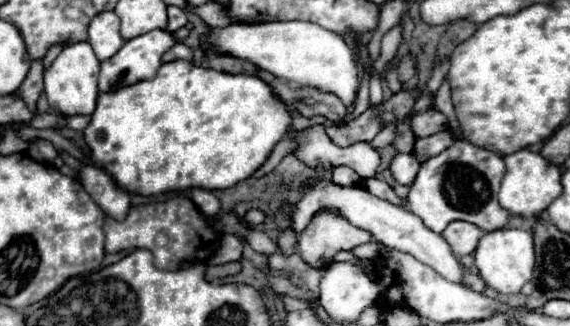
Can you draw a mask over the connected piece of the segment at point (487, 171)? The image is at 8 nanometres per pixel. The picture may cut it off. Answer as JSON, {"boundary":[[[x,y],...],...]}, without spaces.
{"boundary":[[[457,139],[443,153],[427,159],[421,165],[417,179],[409,187],[407,209],[417,217],[421,217],[423,223],[435,233],[443,233],[443,229],[457,219],[469,221],[481,227],[483,231],[505,229],[513,215],[507,209],[503,209],[497,201],[503,177],[505,177],[505,163],[501,157],[469,141]]]}

